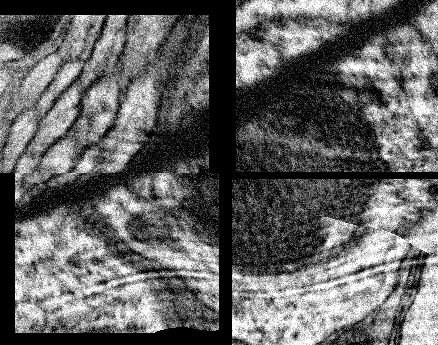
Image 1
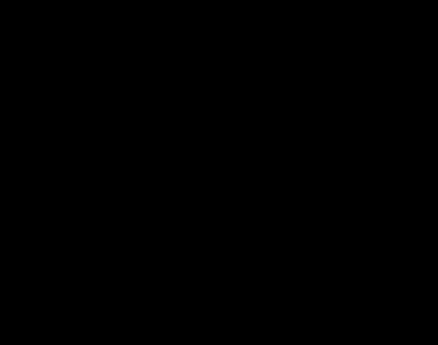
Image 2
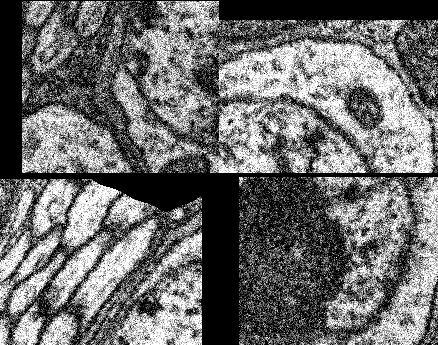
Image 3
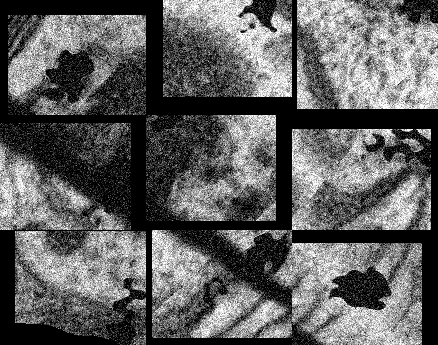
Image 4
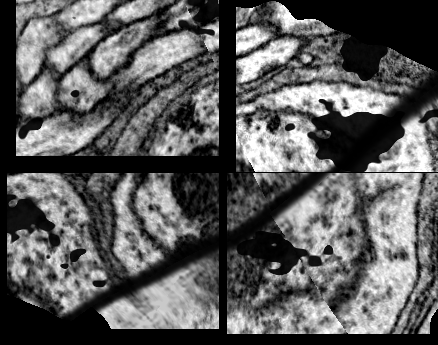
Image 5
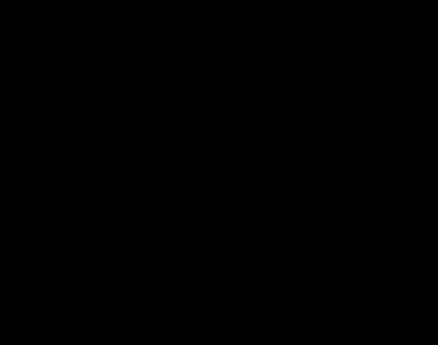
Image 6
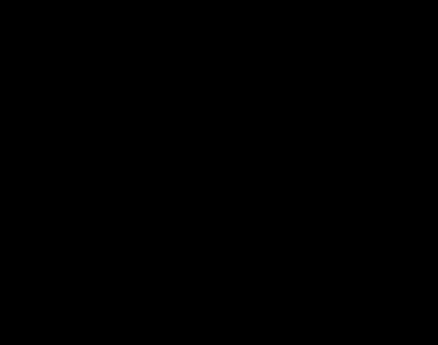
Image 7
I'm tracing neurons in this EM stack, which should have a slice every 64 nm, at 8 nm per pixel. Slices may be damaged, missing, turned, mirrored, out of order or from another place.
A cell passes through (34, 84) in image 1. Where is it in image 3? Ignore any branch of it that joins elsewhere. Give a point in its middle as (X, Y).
(2, 268)

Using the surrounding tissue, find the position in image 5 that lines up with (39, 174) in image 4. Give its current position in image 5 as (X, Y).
(365, 177)

